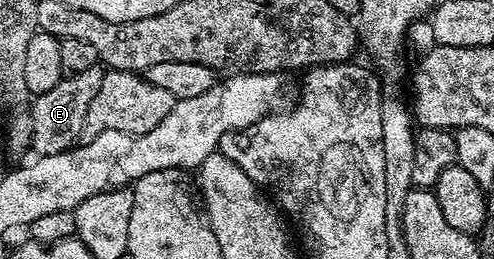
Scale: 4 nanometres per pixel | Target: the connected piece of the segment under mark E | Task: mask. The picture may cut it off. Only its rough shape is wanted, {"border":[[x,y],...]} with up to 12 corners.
{"border":[[105,69],[64,76],[31,101],[32,148],[81,139]]}

